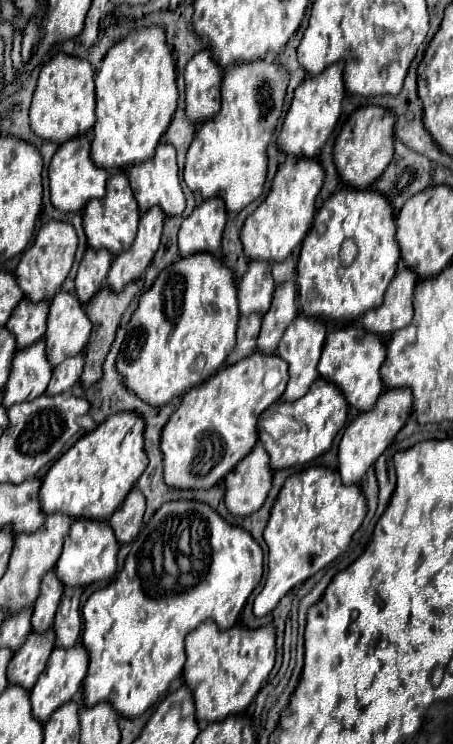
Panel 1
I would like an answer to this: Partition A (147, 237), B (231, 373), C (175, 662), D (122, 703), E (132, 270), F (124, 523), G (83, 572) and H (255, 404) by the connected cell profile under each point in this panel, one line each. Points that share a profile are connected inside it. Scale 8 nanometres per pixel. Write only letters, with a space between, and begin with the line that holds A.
A E
B H
C D
F
G

